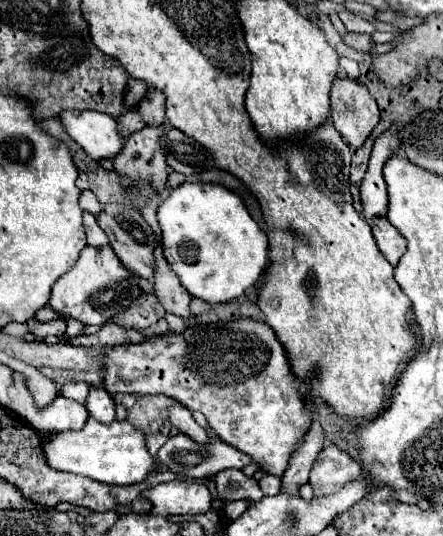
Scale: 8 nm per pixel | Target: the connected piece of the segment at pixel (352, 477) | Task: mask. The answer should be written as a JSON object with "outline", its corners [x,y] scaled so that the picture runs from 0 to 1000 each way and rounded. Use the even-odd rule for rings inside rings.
{"outline":[[[734,832],[707,866],[698,903],[711,925],[738,925],[819,888],[815,866],[806,866],[783,843],[761,832]]]}

